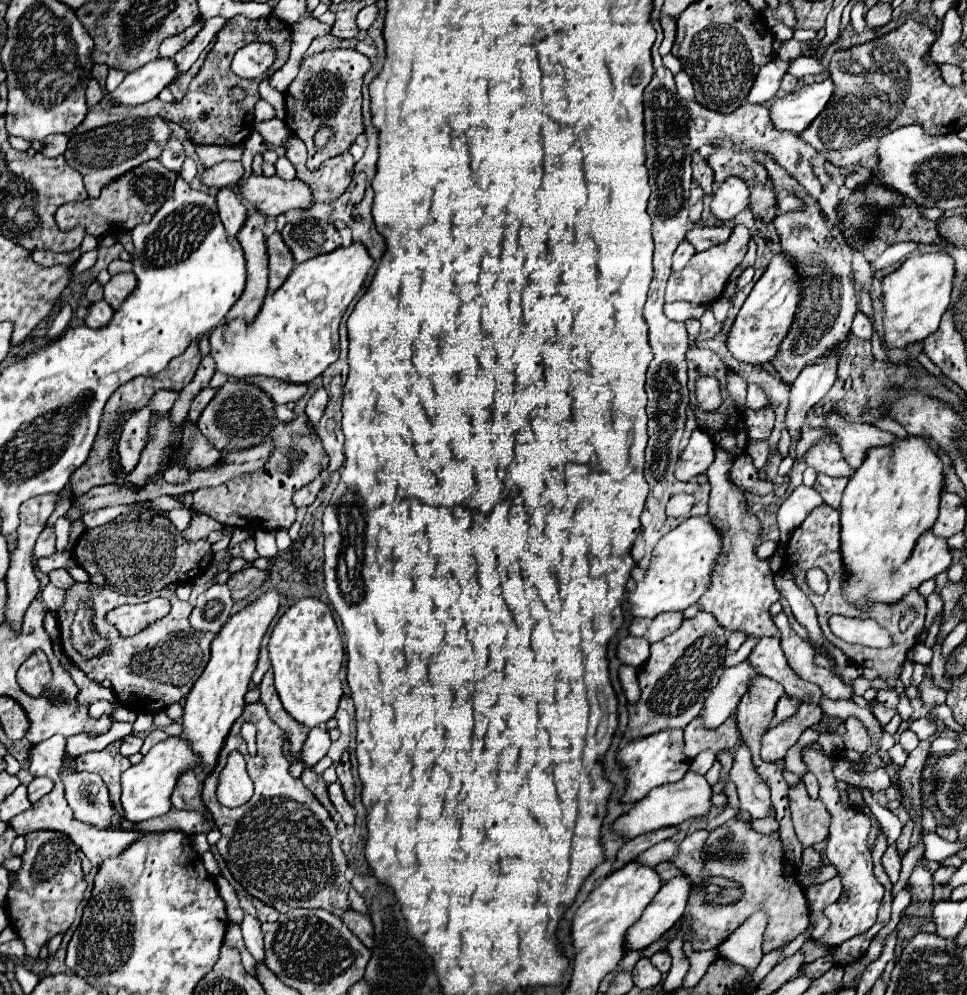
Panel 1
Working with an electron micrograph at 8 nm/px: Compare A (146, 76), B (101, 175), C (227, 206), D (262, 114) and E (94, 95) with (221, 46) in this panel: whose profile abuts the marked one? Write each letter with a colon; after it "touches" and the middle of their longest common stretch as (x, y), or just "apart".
A: touches (130, 105)
B: touches (119, 121)
C: apart
D: touches (253, 110)
E: touches (101, 92)

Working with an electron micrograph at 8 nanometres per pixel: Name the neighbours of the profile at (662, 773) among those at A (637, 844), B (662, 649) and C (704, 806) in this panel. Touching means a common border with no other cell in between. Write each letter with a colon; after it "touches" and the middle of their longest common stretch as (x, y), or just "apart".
A: apart
B: touches (655, 733)
C: touches (661, 785)

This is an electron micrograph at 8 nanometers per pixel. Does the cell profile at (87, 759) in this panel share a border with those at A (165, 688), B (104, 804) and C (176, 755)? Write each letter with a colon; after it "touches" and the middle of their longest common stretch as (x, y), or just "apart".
A: apart
B: touches (102, 781)
C: touches (120, 797)

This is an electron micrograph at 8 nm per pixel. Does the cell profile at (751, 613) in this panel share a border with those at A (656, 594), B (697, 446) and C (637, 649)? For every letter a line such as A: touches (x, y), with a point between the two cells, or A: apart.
A: touches (718, 556)
B: touches (713, 459)
C: apart

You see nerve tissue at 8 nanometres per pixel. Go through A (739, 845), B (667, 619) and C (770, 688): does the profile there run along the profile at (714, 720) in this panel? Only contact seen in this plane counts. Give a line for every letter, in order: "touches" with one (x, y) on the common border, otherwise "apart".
A: apart
B: apart
C: touches (745, 693)

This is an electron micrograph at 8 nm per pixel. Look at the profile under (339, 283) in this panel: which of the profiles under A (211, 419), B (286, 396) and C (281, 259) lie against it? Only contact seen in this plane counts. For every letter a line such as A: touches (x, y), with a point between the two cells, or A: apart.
A: touches (237, 378)
B: touches (278, 379)
C: touches (284, 280)

